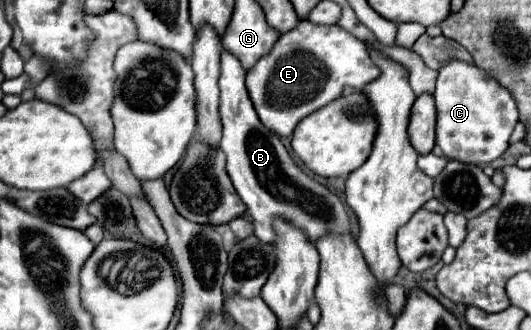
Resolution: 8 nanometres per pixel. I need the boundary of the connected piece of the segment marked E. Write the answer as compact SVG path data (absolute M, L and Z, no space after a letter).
M301 20L297 28L293 28L287 34L281 34L275 42L273 50L263 56L249 72L247 72L247 90L249 98L255 106L255 112L265 128L279 136L291 136L299 120L309 116L311 112L319 110L321 106L329 104L331 100L339 98L343 92L343 86L351 88L365 88L369 82L379 78L379 68L369 56L369 48L365 42L355 38L351 32L347 32L341 26L325 26L325 24L313 24L309 20Z

